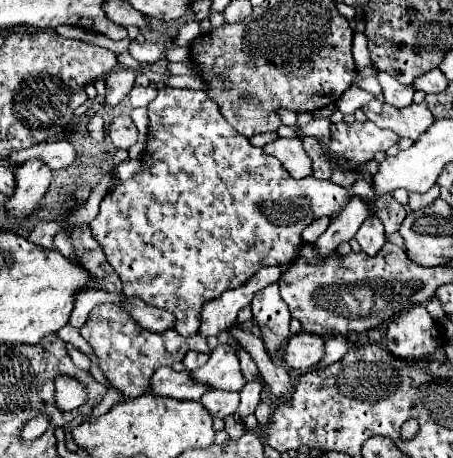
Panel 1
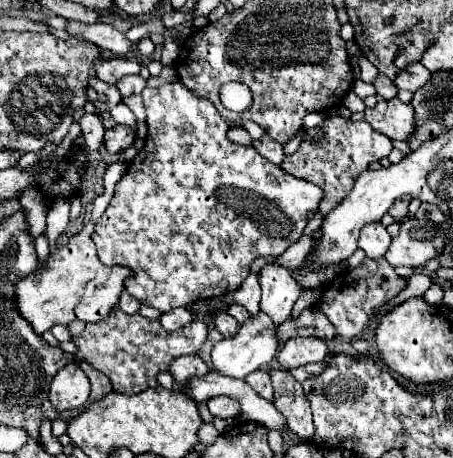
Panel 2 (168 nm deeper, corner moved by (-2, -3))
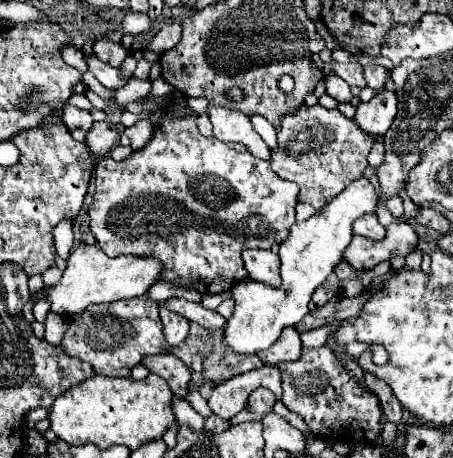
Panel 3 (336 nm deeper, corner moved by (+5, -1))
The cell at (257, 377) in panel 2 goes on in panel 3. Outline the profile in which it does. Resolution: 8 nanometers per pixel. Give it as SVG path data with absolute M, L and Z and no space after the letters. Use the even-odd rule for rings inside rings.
M256 390L252 392L252 396L248 398L248 410L238 412L230 422L238 424L238 422L248 422L248 420L262 420L268 412L272 412L272 406L276 402L276 396L268 390Z

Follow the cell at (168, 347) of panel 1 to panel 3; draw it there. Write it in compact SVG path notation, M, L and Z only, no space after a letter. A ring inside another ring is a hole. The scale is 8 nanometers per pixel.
M148 296L136 300L118 300L112 304L90 304L84 312L68 316L68 330L62 338L62 350L74 358L88 362L94 374L130 376L130 370L144 356L160 354L164 344L158 302Z

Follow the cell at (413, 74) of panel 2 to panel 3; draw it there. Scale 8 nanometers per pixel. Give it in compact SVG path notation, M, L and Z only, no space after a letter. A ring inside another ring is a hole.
M368 64L368 66L364 66L362 70L364 70L364 80L366 80L366 84L368 84L372 90L384 88L384 82L386 82L386 76L388 76L388 70L386 70L386 68L376 66L376 64Z

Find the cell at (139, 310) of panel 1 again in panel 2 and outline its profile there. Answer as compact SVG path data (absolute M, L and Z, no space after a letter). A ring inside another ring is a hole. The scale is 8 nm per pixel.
M175 308L175 310L169 310L167 314L161 314L159 316L159 324L167 332L179 330L181 326L185 326L185 322L191 322L191 320L193 320L193 314L187 308Z

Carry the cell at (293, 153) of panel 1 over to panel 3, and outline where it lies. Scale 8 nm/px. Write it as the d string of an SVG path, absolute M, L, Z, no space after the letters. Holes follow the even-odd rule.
M208 106L208 118L214 130L214 136L222 142L240 142L248 146L248 150L262 160L268 160L270 148L266 142L254 132L250 118L238 110L222 108L222 106Z

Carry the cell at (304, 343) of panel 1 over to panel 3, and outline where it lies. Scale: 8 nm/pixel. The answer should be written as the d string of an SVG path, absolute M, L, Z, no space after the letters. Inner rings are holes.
M284 328L280 338L276 340L276 344L272 344L272 348L264 350L258 354L258 358L268 364L274 366L278 362L290 362L290 360L298 360L300 358L300 350L302 350L302 342L300 342L300 334L296 332L296 328Z

